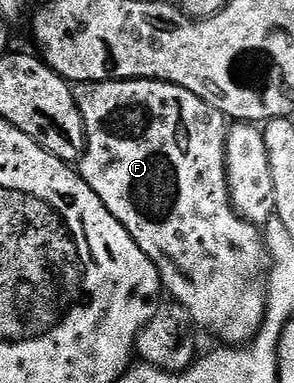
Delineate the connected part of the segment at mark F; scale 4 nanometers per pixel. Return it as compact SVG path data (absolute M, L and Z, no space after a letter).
M84 81L74 86L75 102L81 111L81 119L85 123L87 150L83 158L77 162L77 172L89 183L89 187L105 203L107 210L129 231L129 235L149 255L149 259L157 267L164 290L184 305L189 315L200 330L208 329L215 337L220 337L227 347L242 347L255 340L261 327L263 317L267 314L267 270L269 258L267 246L263 244L263 234L251 222L235 213L231 206L231 196L227 186L227 168L225 167L225 143L227 142L228 118L217 112L209 103L205 103L193 91L185 91L185 87L170 85L168 81Z

